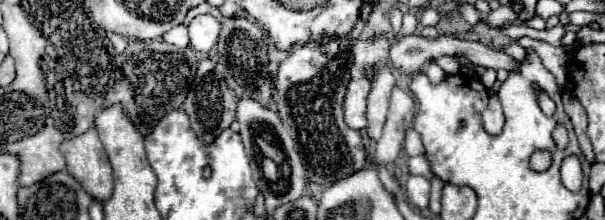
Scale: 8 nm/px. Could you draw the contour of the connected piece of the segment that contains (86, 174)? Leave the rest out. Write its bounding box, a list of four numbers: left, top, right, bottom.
[62,128,114,202]

